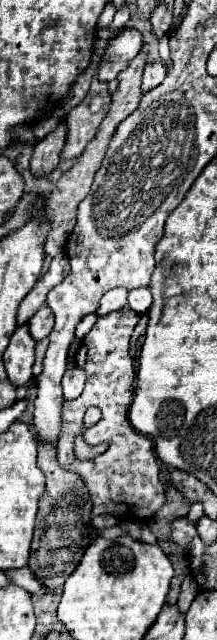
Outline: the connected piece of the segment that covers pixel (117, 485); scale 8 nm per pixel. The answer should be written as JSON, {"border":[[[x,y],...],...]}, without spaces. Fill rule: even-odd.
{"border":[[[124,306],[106,316],[98,316],[92,330],[84,336],[76,354],[76,366],[86,372],[86,386],[76,402],[64,402],[62,406],[58,460],[66,470],[72,470],[84,478],[94,504],[92,514],[114,514],[126,520],[144,522],[166,504],[166,496],[164,486],[158,480],[158,462],[152,440],[136,432],[128,420],[128,408],[134,396],[134,362],[130,358],[130,338],[138,318],[138,312],[130,310],[130,306]],[[90,406],[100,408],[102,418],[84,432],[84,440],[90,446],[108,442],[110,448],[94,460],[78,460],[74,454],[74,436],[82,430],[82,418]]]}

